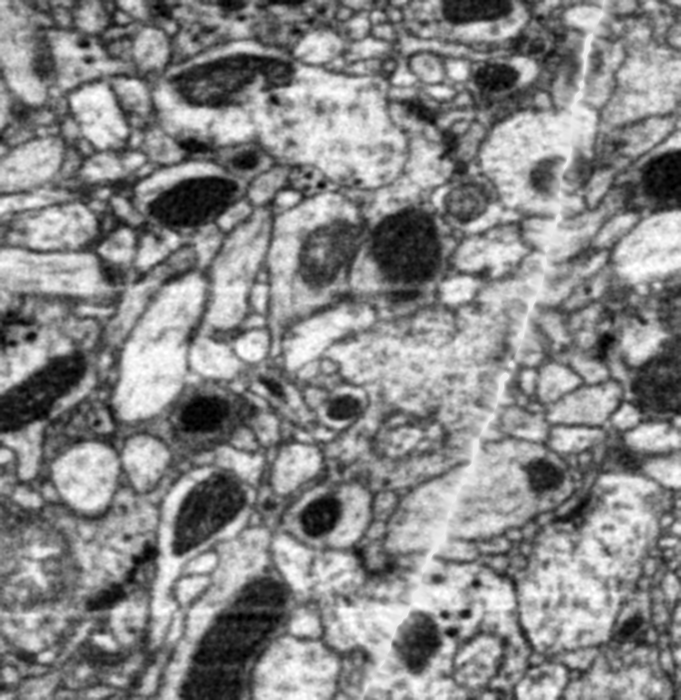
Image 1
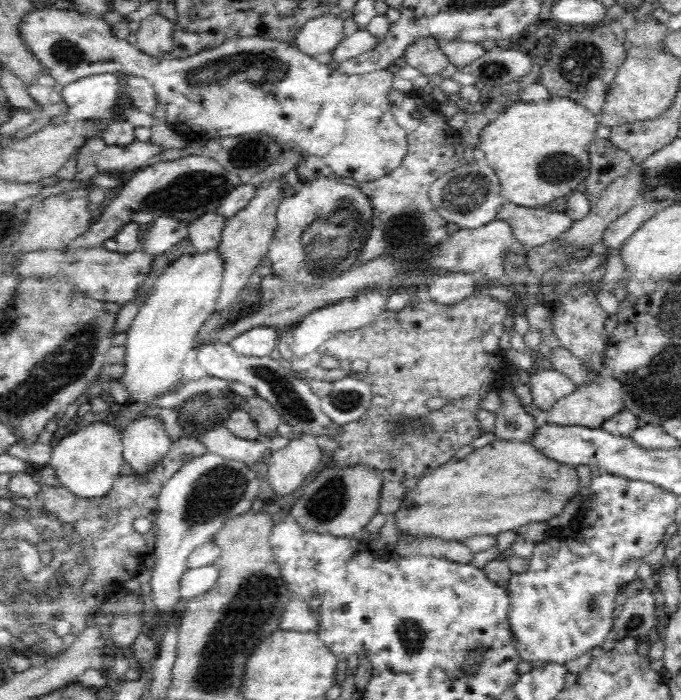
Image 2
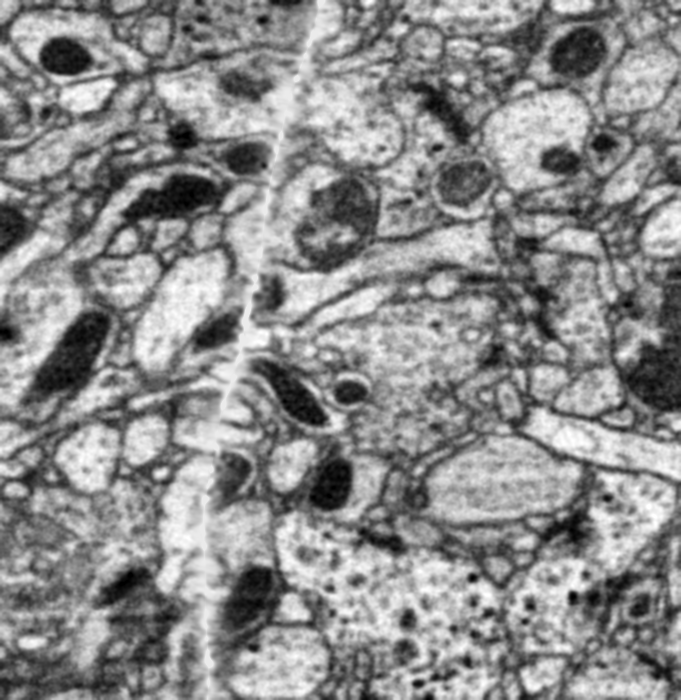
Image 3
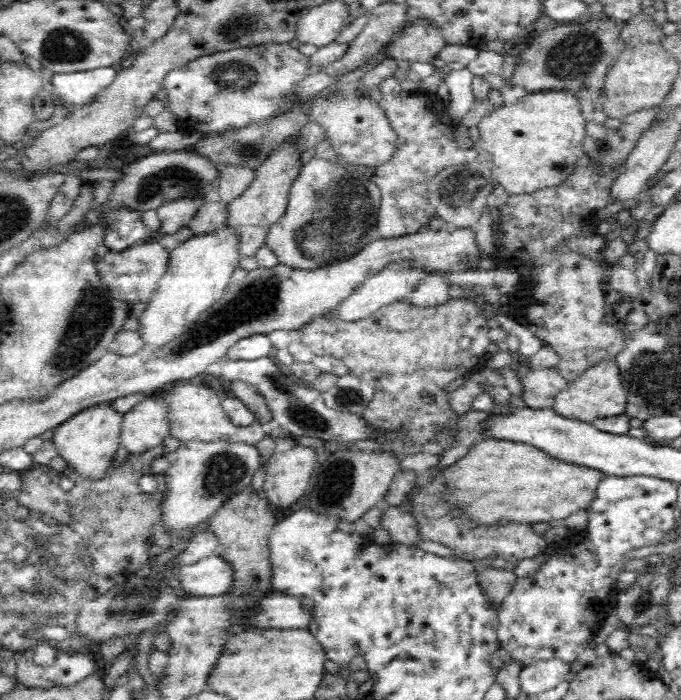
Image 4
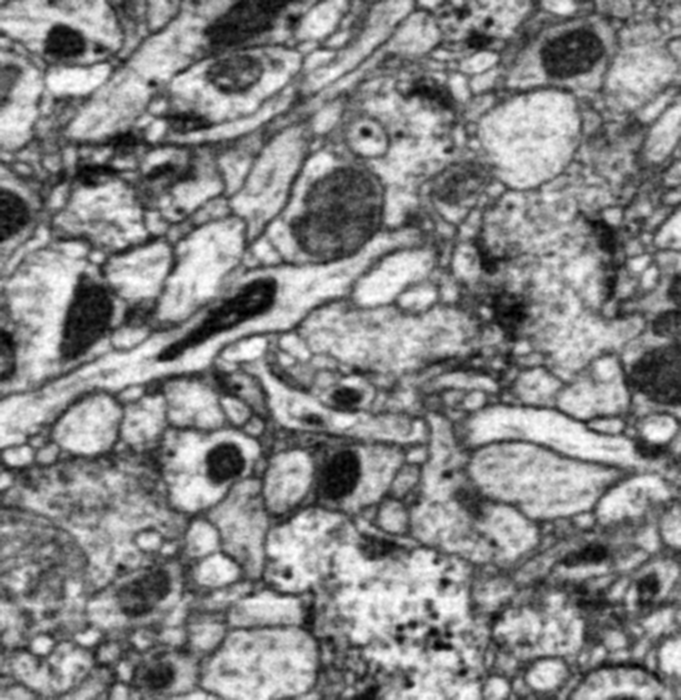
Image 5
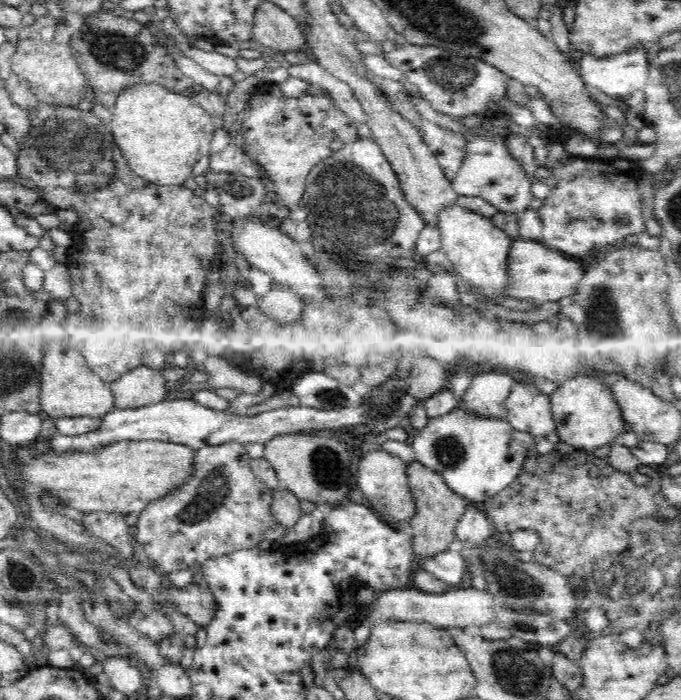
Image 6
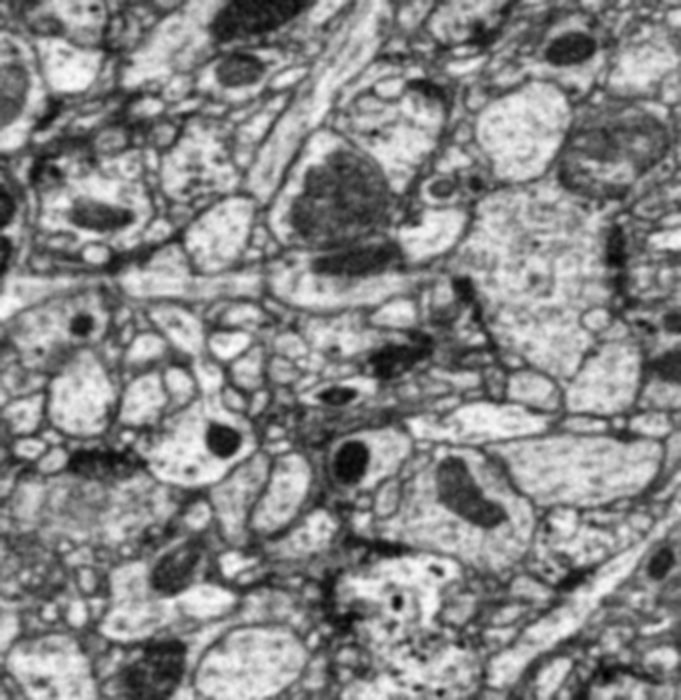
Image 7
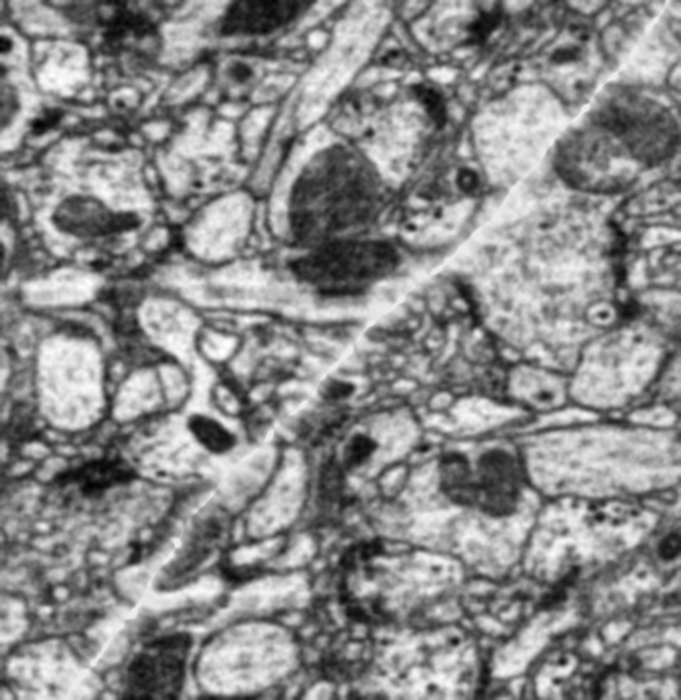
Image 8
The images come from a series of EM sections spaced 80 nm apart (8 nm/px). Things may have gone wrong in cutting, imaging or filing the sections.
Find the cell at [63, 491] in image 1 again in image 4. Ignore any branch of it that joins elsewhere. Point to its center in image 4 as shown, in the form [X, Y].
[90, 439]

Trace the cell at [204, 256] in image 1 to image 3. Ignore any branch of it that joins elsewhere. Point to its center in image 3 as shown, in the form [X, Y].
[207, 229]

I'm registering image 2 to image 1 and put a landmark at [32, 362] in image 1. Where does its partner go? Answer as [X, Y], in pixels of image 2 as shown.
[34, 357]

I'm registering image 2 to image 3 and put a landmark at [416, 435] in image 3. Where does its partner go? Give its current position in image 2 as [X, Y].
[415, 441]

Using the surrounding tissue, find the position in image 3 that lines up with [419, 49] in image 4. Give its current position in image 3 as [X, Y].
[420, 43]

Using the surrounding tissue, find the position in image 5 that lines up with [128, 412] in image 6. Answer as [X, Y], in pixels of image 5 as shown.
[544, 412]

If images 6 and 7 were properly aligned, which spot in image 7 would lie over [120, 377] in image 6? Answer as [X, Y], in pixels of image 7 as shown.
[552, 377]

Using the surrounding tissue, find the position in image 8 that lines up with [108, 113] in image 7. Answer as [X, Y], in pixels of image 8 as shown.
[104, 118]

